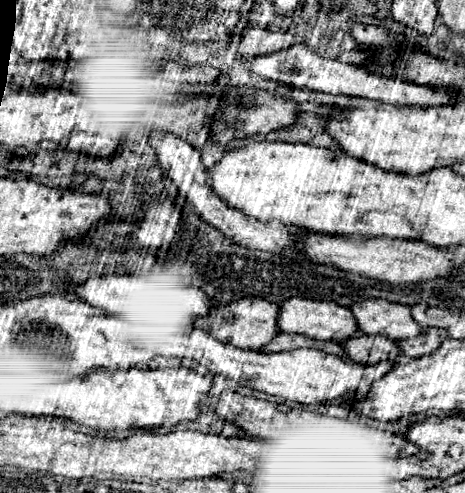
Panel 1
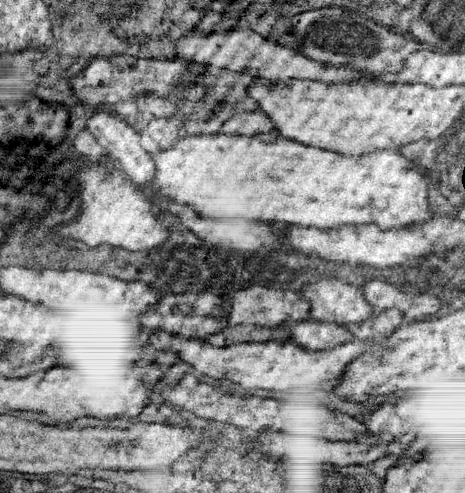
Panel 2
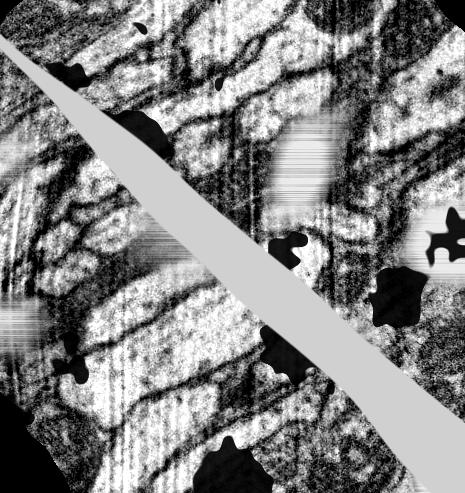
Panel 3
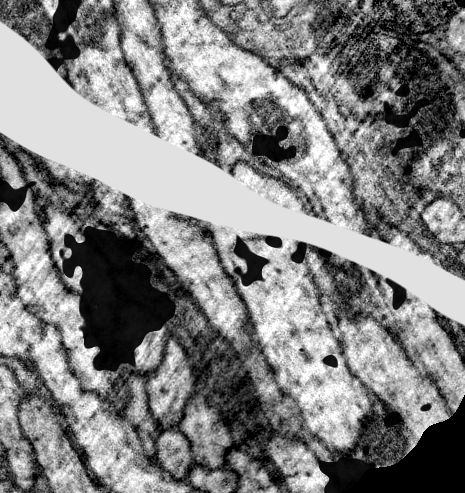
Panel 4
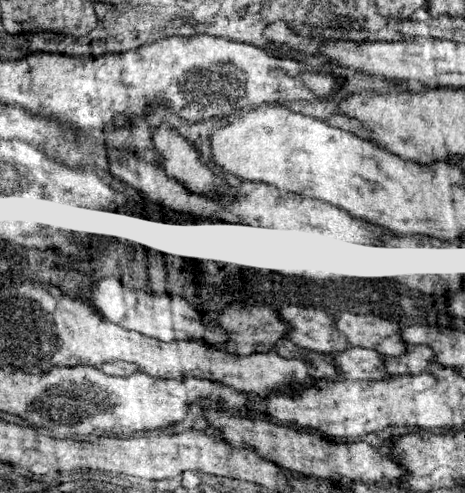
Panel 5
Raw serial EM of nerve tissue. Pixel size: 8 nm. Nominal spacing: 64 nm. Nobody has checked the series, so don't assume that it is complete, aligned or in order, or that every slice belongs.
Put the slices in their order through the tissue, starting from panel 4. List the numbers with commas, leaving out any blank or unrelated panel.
4, 5, 3, 1, 2

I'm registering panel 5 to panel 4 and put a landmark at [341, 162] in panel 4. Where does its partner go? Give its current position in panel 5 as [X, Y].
[281, 51]

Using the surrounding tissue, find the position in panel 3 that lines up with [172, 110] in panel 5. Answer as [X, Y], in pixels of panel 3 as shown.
[364, 248]

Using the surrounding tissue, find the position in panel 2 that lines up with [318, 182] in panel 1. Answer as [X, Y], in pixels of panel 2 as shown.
[271, 170]

